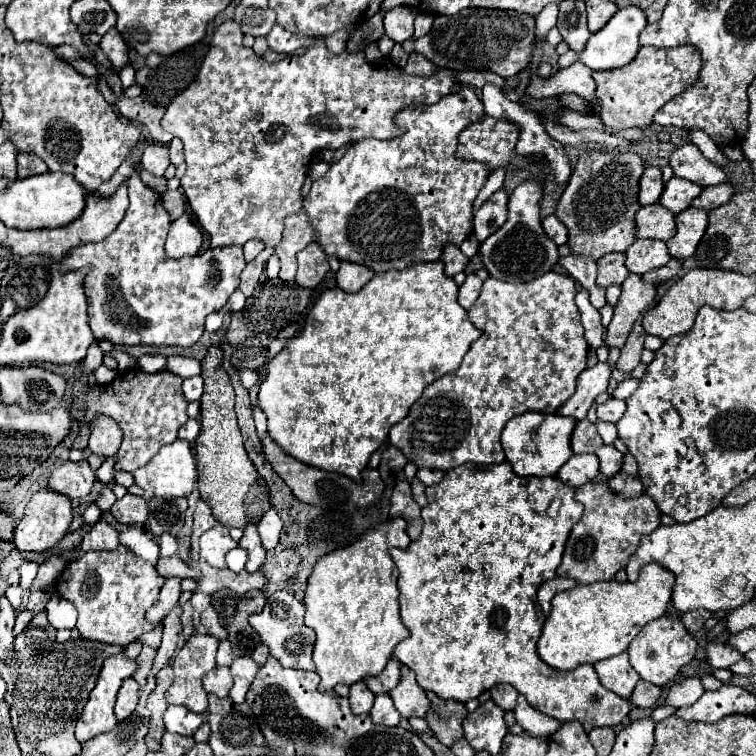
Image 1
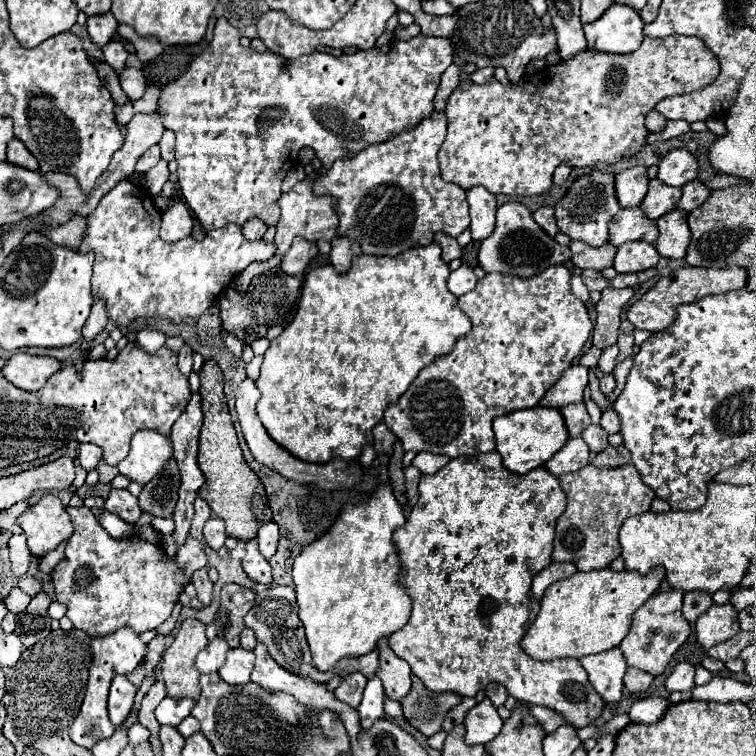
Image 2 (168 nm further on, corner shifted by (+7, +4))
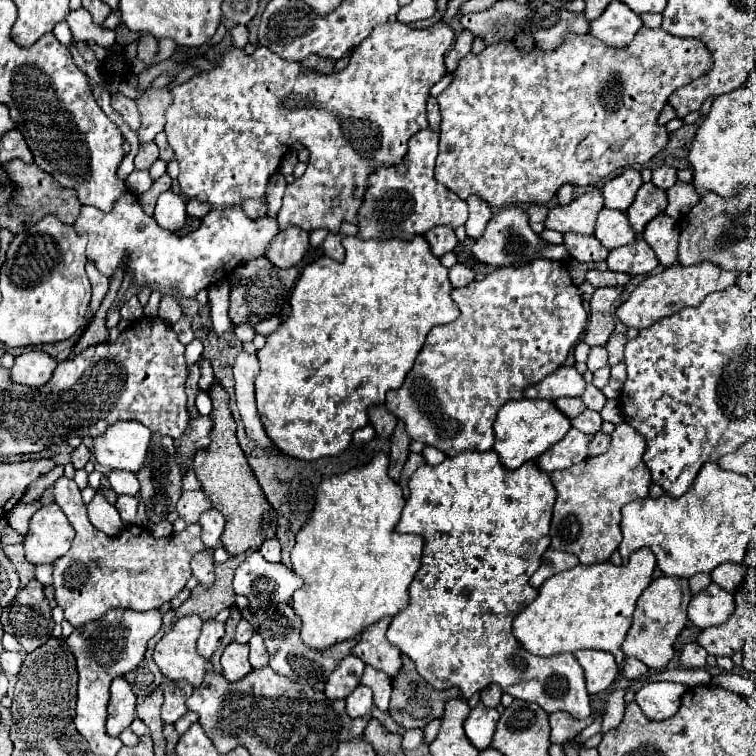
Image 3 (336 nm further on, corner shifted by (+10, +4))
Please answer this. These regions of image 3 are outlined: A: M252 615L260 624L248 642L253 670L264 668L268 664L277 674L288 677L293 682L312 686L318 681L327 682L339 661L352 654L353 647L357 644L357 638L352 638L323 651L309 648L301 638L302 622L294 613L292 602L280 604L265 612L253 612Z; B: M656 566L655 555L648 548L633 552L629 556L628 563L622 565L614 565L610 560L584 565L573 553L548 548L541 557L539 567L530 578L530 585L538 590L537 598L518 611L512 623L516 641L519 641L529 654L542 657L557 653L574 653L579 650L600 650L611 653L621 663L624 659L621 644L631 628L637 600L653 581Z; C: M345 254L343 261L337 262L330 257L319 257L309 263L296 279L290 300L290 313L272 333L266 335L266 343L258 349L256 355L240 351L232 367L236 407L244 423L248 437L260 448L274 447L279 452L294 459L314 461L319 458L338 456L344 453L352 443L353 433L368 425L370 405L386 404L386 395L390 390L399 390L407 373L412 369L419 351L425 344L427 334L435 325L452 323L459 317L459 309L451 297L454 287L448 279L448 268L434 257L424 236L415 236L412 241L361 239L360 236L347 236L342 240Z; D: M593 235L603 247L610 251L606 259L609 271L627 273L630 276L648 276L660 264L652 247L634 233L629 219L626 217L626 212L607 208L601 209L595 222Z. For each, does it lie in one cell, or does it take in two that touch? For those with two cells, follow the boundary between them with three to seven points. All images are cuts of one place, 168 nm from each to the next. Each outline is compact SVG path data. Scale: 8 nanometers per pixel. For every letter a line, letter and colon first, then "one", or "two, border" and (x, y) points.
A: two, border (256, 632), (262, 637), (269, 656), (268, 663)
B: two, border (579, 563), (570, 568), (554, 572), (538, 589)
C: two, border (256, 353), (259, 369), (254, 377), (255, 405), (262, 427), (272, 446)
D: two, border (638, 237), (622, 246), (614, 248), (610, 252)

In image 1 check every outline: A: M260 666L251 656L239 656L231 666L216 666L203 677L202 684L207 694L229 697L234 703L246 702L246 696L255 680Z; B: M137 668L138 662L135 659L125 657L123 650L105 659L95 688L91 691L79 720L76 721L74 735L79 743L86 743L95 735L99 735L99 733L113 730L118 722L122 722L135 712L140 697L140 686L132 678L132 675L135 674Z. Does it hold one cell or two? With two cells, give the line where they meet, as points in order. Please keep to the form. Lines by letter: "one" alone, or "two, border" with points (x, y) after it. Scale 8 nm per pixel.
A: two, border (230, 666), (229, 671), (232, 681), (228, 696)
B: two, border (131, 677), (129, 676), (125, 679), (116, 692), (113, 713), (117, 722)

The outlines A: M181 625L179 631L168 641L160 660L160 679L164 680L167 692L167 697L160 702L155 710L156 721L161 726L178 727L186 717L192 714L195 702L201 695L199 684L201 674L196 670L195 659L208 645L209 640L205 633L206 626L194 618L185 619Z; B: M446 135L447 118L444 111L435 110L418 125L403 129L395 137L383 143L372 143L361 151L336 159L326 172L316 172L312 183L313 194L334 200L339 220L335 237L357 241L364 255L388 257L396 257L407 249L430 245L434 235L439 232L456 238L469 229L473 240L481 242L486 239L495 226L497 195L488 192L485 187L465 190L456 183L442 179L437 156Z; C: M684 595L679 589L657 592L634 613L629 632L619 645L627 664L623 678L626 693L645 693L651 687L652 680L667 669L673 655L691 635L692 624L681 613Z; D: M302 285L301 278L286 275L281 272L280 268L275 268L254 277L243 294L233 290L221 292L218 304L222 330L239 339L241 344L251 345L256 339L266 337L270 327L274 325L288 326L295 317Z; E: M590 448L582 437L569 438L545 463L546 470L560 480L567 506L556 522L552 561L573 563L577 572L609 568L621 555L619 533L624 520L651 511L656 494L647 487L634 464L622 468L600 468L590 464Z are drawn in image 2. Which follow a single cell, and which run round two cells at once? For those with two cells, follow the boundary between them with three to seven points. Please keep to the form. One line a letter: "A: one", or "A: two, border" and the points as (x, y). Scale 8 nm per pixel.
A: two, border (167, 697), (187, 697), (195, 701)
B: two, border (467, 190), (465, 194), (468, 203), (469, 228)
C: two, border (627, 666), (642, 669), (654, 677)
D: one
E: two, border (589, 464), (573, 472), (564, 473), (559, 478)

